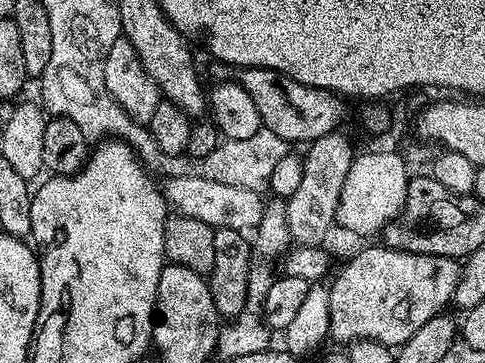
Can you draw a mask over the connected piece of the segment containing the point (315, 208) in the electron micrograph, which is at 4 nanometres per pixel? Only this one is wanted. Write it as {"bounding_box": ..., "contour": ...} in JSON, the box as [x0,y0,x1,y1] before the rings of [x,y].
{"bounding_box":[286,130,354,247],"contour":[[[337,130],[309,143],[304,153],[302,182],[298,190],[287,197],[288,209],[286,222],[293,241],[301,247],[319,247],[326,241],[328,231],[336,224],[336,211],[342,194],[342,182],[346,182],[346,174],[354,159],[352,144]]]}

